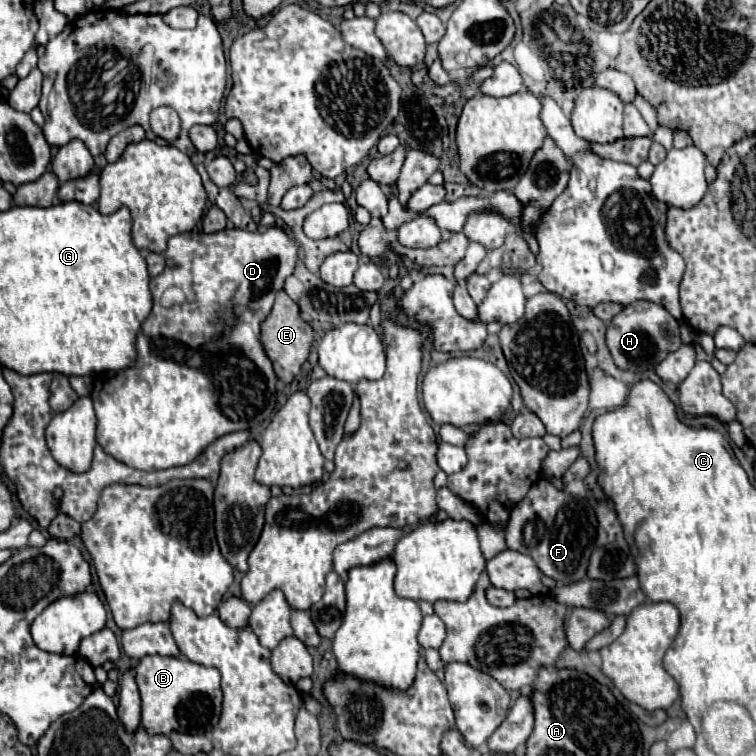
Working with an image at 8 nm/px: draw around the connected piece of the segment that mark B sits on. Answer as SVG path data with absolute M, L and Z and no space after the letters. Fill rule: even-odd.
M147 655L143 659L139 659L139 663L135 665L135 679L137 679L137 685L139 685L139 693L141 693L141 725L143 729L149 733L149 735L171 735L173 731L177 733L193 733L193 735L203 735L203 733L209 733L217 721L219 721L219 715L221 715L221 687L219 687L219 671L213 669L213 667L203 667L203 665L197 665L193 661L189 661L187 657L163 657L163 655Z

